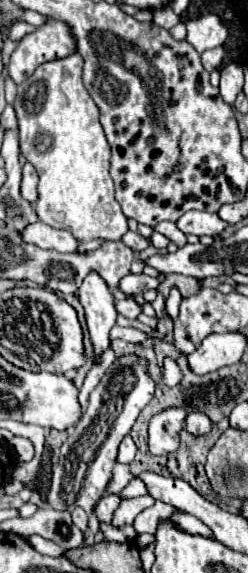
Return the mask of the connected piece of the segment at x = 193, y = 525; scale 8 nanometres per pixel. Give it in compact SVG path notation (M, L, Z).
M180 512L176 516L172 516L172 520L182 528L182 530L188 530L190 534L204 534L206 538L212 538L212 530L208 530L208 526L204 526L204 522L200 522L196 516L192 514L186 514L186 512Z

